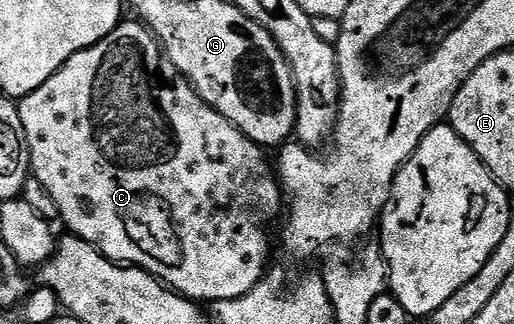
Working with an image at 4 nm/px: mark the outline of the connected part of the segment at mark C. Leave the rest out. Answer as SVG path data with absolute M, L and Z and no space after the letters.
M132 19L122 20L121 24L108 33L99 43L95 43L91 47L87 47L83 51L79 51L75 55L71 55L71 59L67 59L67 63L55 75L51 75L51 79L47 79L47 83L43 83L43 87L39 87L34 93L28 93L26 97L20 98L17 110L19 111L19 119L23 119L23 131L25 138L29 144L29 167L32 176L39 179L39 183L43 183L43 187L47 187L47 191L51 191L51 199L55 199L55 207L59 207L61 212L60 220L65 221L65 225L70 234L75 237L81 237L87 243L97 246L97 249L109 260L118 263L124 263L130 267L144 269L145 272L156 277L159 281L164 281L170 289L181 294L182 297L188 297L191 301L198 303L212 303L222 301L223 299L235 299L239 295L247 295L247 291L251 291L259 284L262 277L267 272L269 261L269 228L277 221L277 216L283 213L283 190L278 174L275 172L271 161L265 158L266 150L260 145L256 145L251 139L247 139L247 135L243 135L243 131L239 131L239 127L235 123L231 123L223 115L219 115L219 111L215 111L215 107L207 104L196 91L193 86L185 80L184 77L178 75L173 66L165 60L165 50L162 49L157 38L153 36L150 29L145 28L140 20Z

